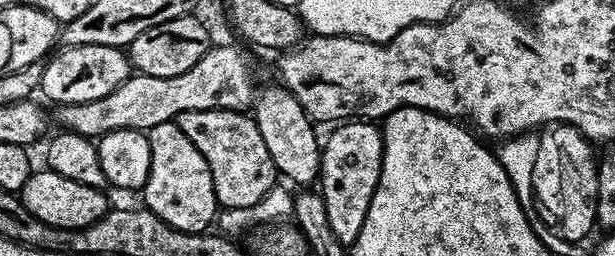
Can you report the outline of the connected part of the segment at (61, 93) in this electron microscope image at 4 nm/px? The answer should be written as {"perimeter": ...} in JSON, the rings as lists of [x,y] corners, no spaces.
{"perimeter":[[[64,46],[44,64],[39,91],[44,92],[45,98],[53,100],[53,105],[56,106],[94,102],[94,98],[106,98],[106,94],[110,94],[110,90],[122,86],[122,82],[128,79],[129,75],[128,53],[124,48],[115,48],[114,46],[74,46],[69,48]]]}

